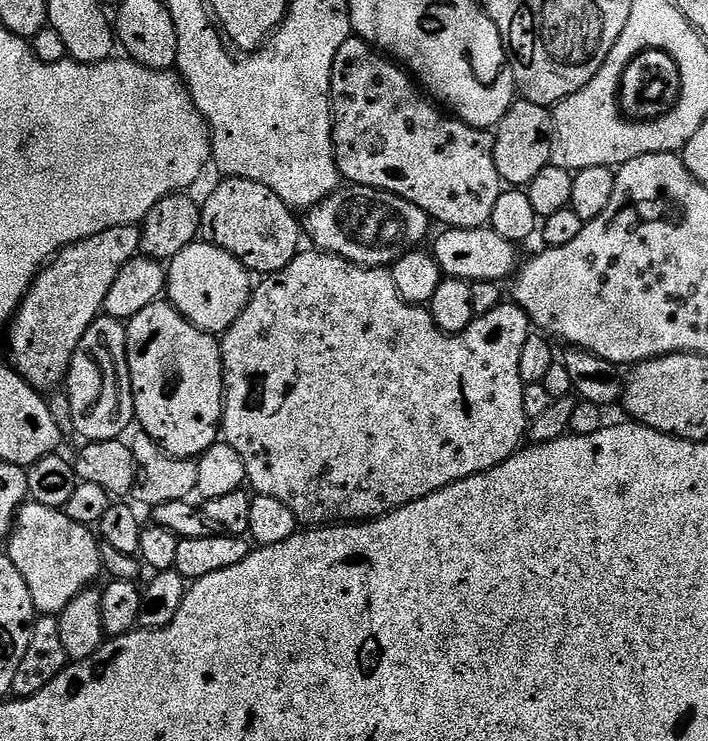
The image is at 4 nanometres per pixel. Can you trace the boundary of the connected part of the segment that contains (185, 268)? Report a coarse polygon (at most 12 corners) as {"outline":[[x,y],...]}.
{"outline":[[193,242],[166,268],[166,296],[203,332],[248,305],[248,269]]}

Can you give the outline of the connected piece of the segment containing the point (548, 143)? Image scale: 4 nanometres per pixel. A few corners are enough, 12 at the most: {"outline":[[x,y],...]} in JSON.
{"outline":[[517,99],[494,129],[494,166],[526,186],[552,163],[549,109]]}

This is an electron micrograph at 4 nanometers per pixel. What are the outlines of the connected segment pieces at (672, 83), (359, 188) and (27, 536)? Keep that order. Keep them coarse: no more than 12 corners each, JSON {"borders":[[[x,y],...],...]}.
{"borders":[[[636,52],[616,84],[618,122],[656,124],[682,102],[682,68]],[[337,188],[307,209],[319,251],[387,269],[429,239],[394,194]],[[25,502],[6,551],[37,613],[101,575],[97,533]]]}

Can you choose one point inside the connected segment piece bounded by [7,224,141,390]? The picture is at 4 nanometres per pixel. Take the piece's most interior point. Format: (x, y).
(64, 300)

